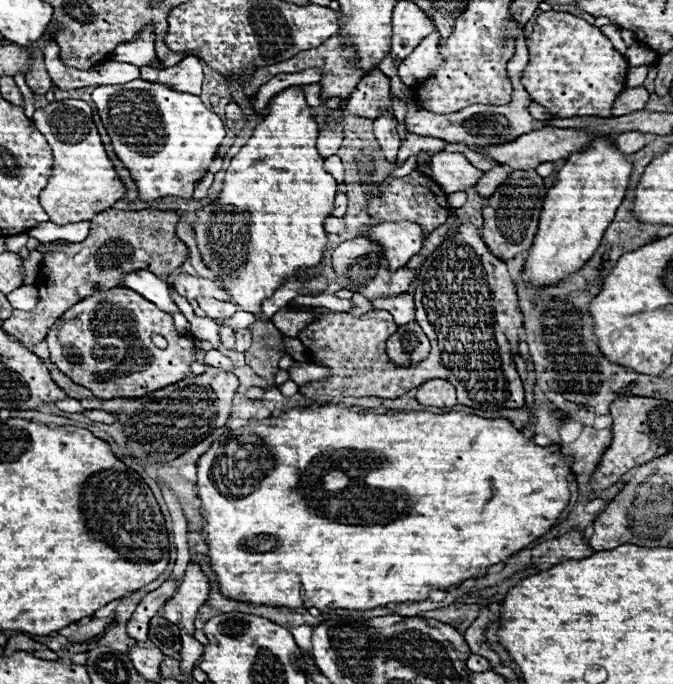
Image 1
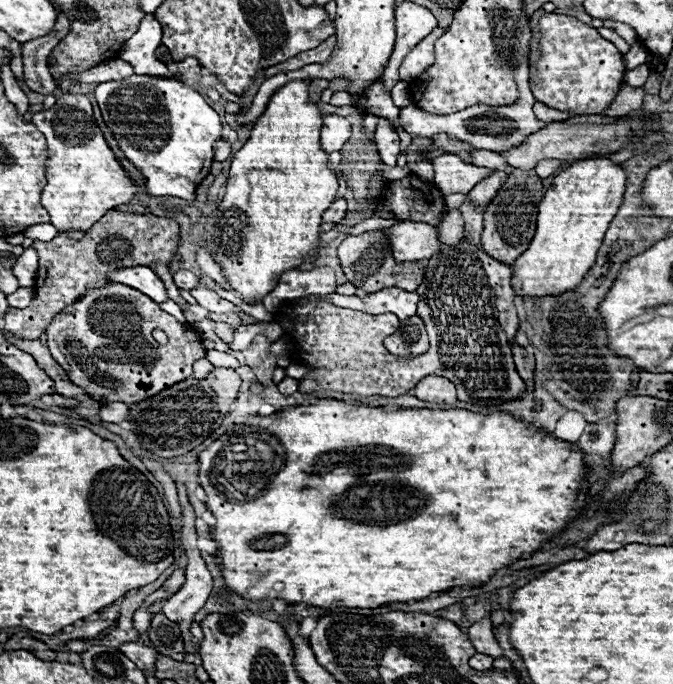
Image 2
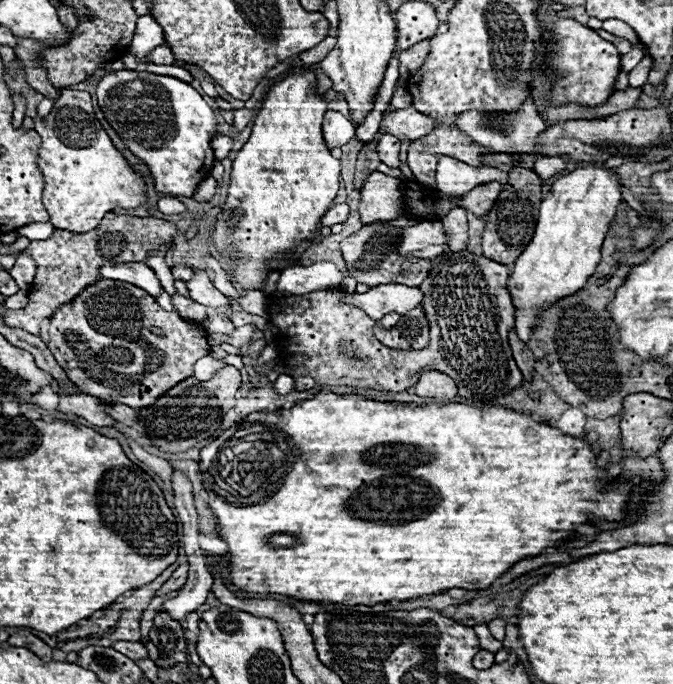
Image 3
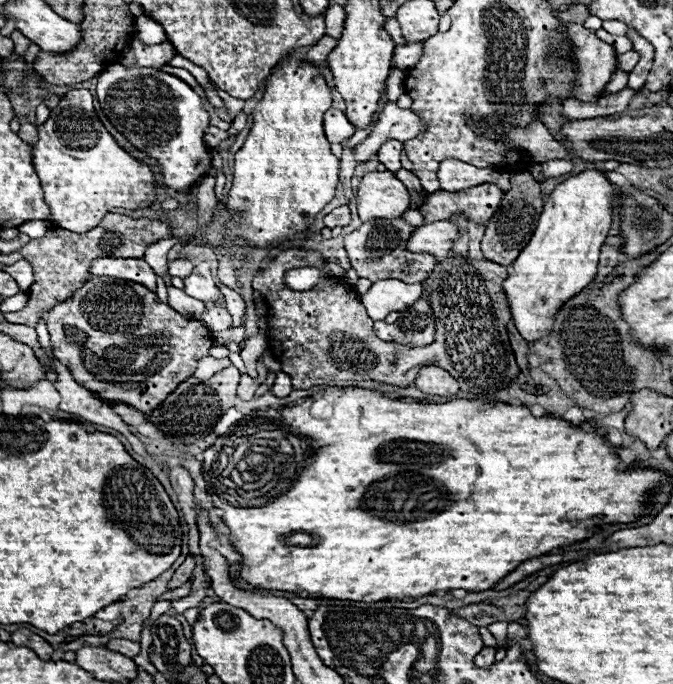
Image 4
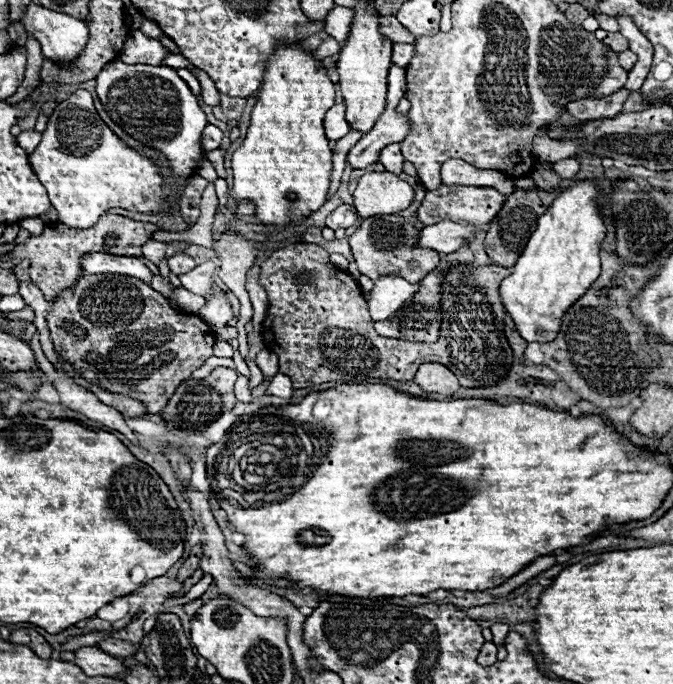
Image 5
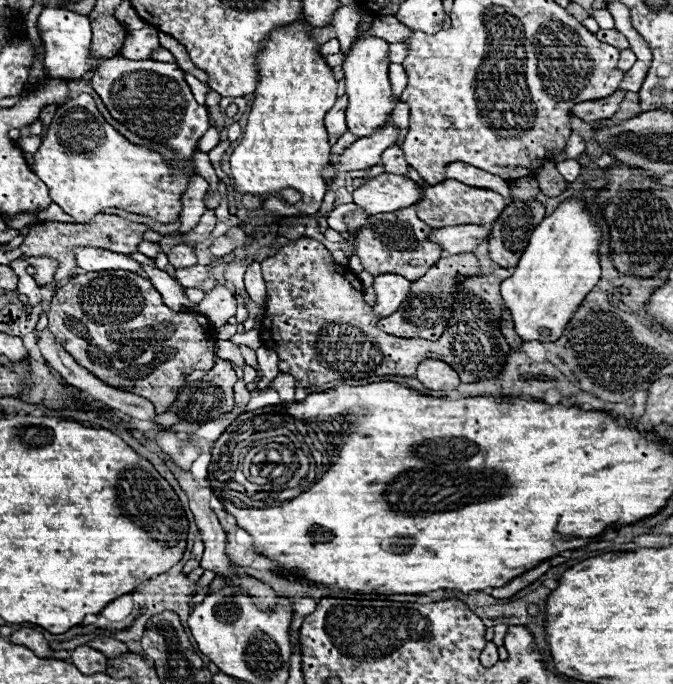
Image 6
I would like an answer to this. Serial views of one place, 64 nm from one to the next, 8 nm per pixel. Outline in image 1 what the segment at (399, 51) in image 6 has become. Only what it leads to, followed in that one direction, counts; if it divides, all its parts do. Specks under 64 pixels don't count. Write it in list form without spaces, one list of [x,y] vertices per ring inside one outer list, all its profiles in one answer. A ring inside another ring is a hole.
[[[432,32],[398,66],[398,76],[406,86],[426,80],[426,76],[432,76],[432,72],[444,62],[438,52],[438,40],[440,40],[440,34]]]

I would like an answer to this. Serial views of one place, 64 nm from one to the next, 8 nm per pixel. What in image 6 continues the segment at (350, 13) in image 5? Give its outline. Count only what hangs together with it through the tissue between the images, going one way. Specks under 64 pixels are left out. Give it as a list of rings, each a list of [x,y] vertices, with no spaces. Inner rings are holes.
[[[342,6],[338,14],[334,16],[332,26],[336,28],[338,40],[342,44],[342,52],[348,54],[354,40],[358,38],[358,22],[360,22],[360,12],[358,6]]]

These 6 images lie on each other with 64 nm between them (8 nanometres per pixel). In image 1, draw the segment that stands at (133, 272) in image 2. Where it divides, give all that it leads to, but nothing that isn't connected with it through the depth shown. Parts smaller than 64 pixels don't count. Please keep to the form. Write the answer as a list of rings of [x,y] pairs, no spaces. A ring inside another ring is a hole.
[[[150,270],[128,272],[122,276],[122,282],[126,288],[132,288],[138,294],[142,294],[146,300],[158,304],[158,308],[162,308],[164,312],[174,314],[172,310],[176,310],[176,304],[170,298],[168,284],[164,280],[160,280],[156,274],[152,274]]]

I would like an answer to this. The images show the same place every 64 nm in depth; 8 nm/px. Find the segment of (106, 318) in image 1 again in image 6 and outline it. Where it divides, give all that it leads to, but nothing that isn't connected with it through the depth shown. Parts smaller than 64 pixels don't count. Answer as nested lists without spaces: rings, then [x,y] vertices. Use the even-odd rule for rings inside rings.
[[[110,270],[110,272],[82,272],[60,286],[50,300],[48,328],[56,340],[82,364],[88,372],[114,384],[116,388],[130,388],[138,396],[146,396],[156,406],[156,412],[166,412],[176,400],[178,388],[184,386],[186,376],[192,370],[210,370],[214,366],[216,330],[212,324],[196,312],[174,312],[164,302],[160,292],[148,278],[136,272]]]

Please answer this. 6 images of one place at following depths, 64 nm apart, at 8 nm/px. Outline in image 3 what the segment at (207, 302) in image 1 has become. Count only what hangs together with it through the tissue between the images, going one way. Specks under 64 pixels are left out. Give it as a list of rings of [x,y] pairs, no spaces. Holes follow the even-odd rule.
[[[194,270],[194,276],[186,282],[186,286],[192,300],[210,308],[218,308],[218,306],[220,310],[228,308],[228,298],[220,290],[214,288],[206,270]]]

